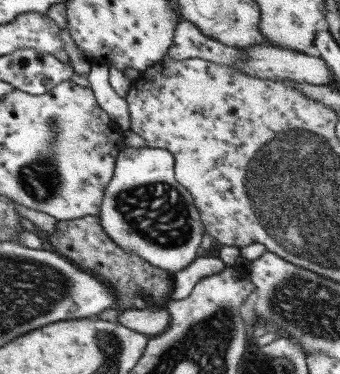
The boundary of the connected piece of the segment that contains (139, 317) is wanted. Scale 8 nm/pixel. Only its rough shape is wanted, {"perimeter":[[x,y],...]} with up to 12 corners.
{"perimeter":[[165,308],[121,310],[117,322],[153,337],[165,331]]}

